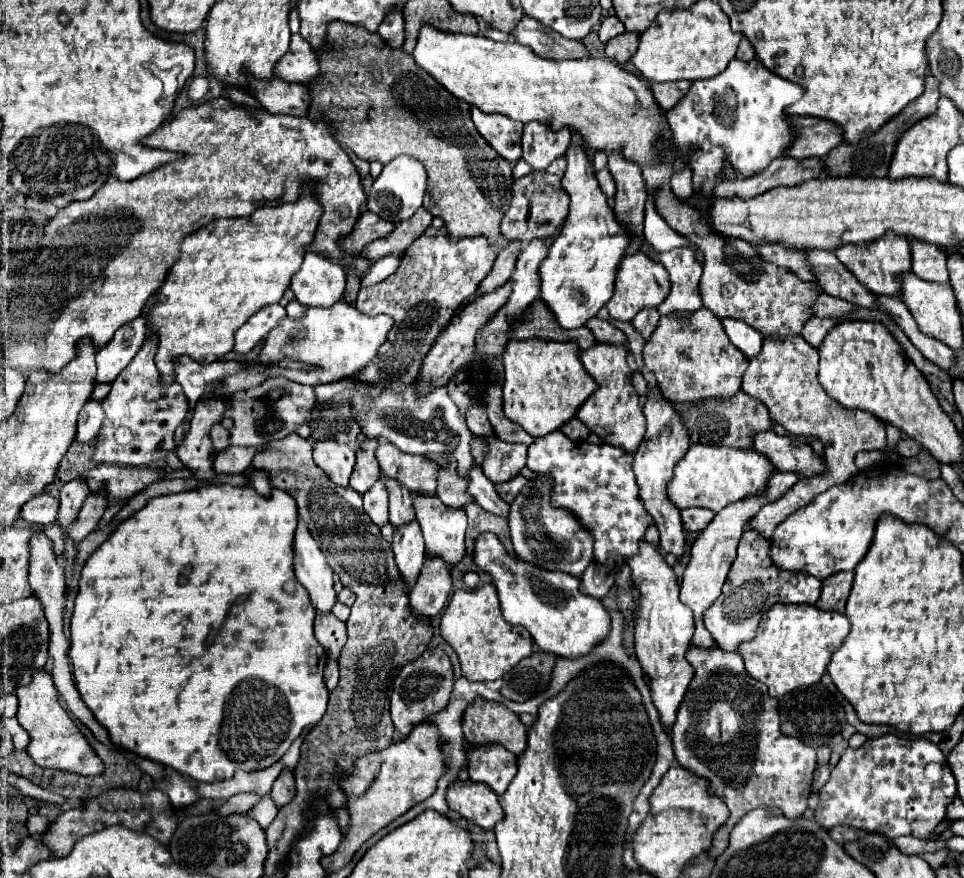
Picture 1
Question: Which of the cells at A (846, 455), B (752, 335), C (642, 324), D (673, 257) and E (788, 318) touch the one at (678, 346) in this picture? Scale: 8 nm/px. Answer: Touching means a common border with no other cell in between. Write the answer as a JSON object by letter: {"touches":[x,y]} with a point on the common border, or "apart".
{"A":{"touches":[744,373]},"B":{"touches":[731,341]},"C":{"touches":[654,328]},"D":{"touches":[682,317]},"E":{"touches":[712,312]}}

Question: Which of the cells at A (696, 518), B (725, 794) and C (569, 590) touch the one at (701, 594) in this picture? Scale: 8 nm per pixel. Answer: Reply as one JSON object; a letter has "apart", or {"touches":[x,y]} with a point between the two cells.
{"A":{"touches":[708,524]},"B":{"touches":[705,648]},"C":"apart"}

